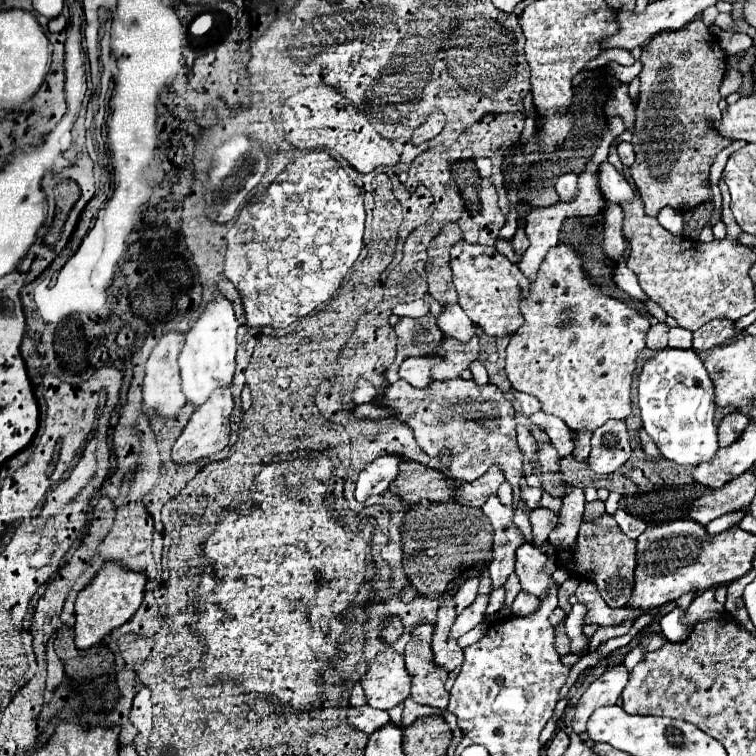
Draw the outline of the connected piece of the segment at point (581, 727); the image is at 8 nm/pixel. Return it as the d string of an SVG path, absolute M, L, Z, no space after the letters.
M615 666L607 670L603 676L599 676L595 682L591 682L575 706L573 732L583 734L587 730L587 720L593 714L593 710L601 706L613 706L621 696L627 680L629 680L629 674L625 666Z

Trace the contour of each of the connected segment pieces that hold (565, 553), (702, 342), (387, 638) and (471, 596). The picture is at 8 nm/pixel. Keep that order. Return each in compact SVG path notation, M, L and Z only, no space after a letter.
M603 514L593 522L581 522L577 544L569 548L557 548L557 562L561 568L579 580L589 580L597 586L599 594L611 608L623 608L631 594L633 570L635 570L635 540L627 538L617 526L615 518Z
M711 320L703 324L697 332L693 332L693 348L715 348L721 346L737 336L737 330L733 328L733 322L729 320Z
M391 615L389 620L386 621L381 632L379 632L379 638L387 644L391 644L391 638L399 638L403 634L403 624L397 615Z
M479 576L473 578L473 580L467 580L467 582L459 588L459 592L453 596L457 614L461 614L461 612L475 600L475 596L477 596L477 588L479 588Z

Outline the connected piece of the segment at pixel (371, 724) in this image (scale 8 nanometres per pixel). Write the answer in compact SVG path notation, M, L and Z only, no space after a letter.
M349 706L347 710L347 722L351 724L353 730L361 730L365 734L373 734L379 726L385 726L389 722L389 714L371 706L361 706L361 708L353 708Z

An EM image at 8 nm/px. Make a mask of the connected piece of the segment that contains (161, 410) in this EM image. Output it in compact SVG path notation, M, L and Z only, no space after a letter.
M167 332L157 342L157 346L153 348L153 354L147 360L147 376L143 382L143 404L147 408L153 408L163 418L175 416L181 410L181 406L187 402L185 394L181 392L181 376L179 376L179 366L177 366L181 348L183 348L183 334Z

